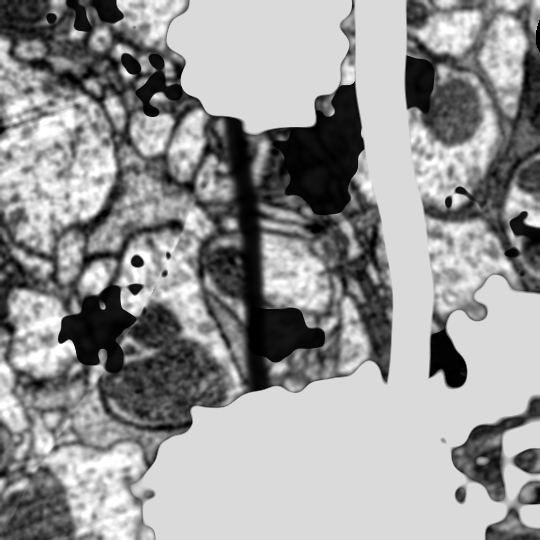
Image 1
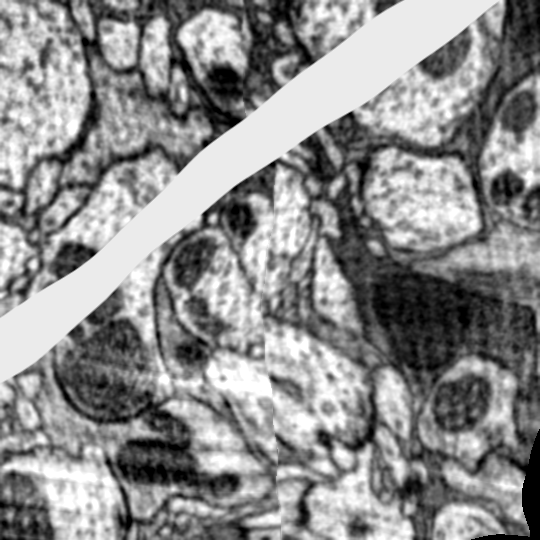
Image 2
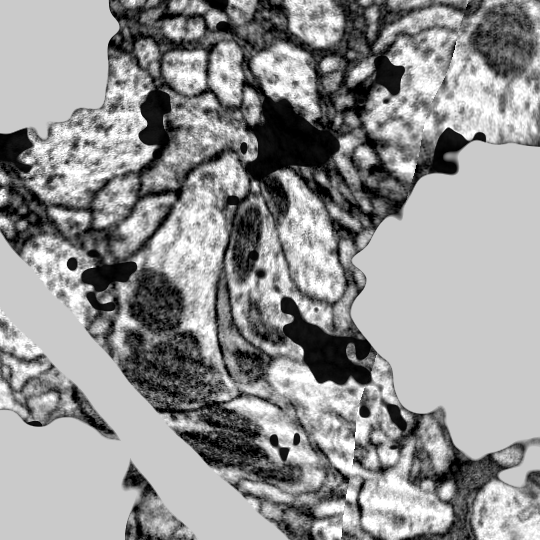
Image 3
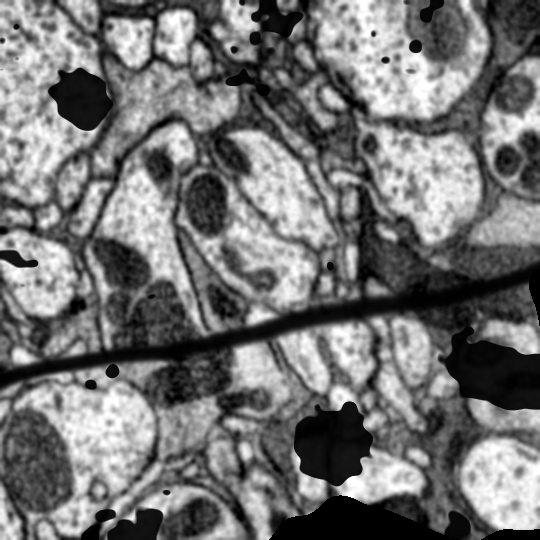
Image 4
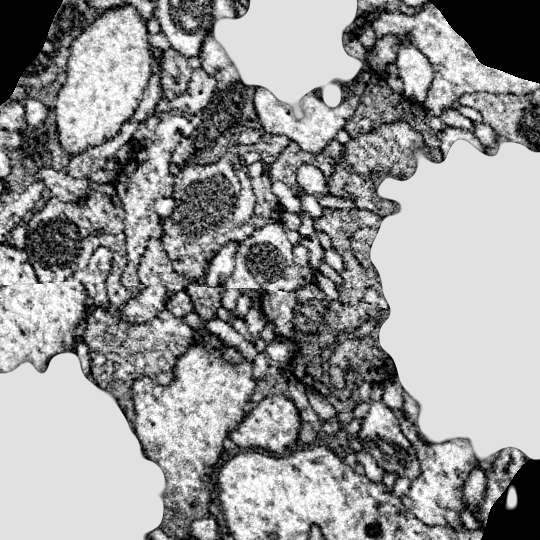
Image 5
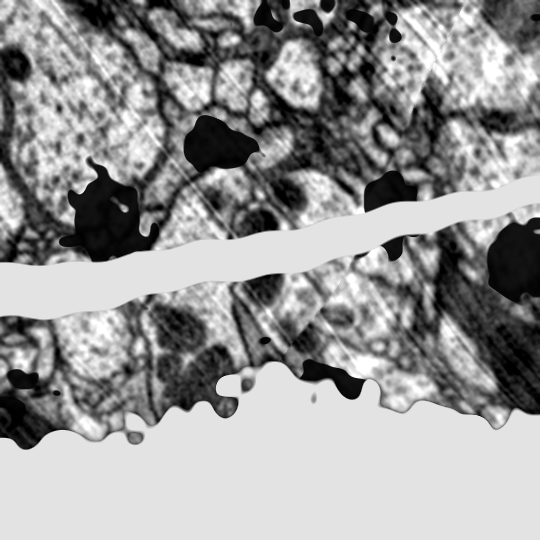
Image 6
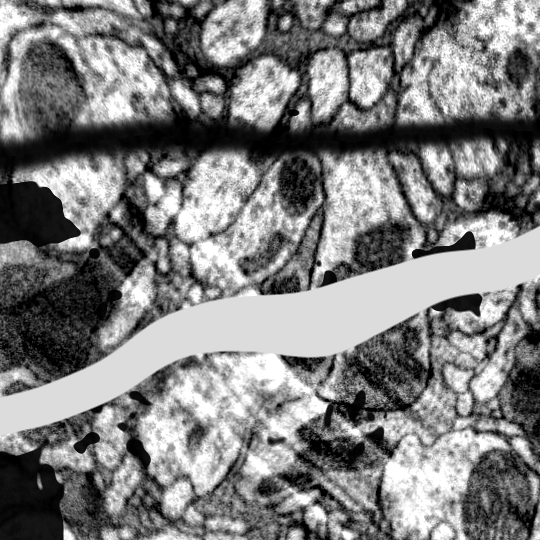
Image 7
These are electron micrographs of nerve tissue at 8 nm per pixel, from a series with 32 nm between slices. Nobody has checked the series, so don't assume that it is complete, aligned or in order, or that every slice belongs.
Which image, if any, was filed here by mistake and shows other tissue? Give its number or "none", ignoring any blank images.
5

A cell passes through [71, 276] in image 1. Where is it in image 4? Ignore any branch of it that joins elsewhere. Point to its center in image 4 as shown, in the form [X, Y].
[75, 175]

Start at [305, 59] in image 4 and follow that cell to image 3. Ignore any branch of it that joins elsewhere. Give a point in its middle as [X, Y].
[341, 102]

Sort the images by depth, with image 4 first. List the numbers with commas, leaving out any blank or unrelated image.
4, 6, 7, 3, 2, 1

